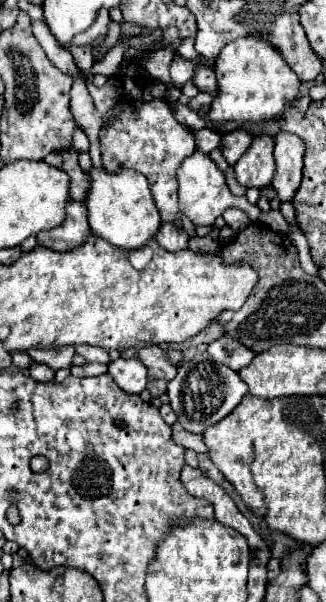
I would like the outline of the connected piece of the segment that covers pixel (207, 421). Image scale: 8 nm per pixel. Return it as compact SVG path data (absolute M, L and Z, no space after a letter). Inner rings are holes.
M207 352L197 354L191 360L179 364L179 372L169 382L169 388L167 388L171 408L179 416L181 426L195 434L203 434L207 426L223 420L241 402L241 398L247 392L249 392L247 384L239 378L239 374L233 372L231 368L227 368L225 364L211 360L211 356Z

